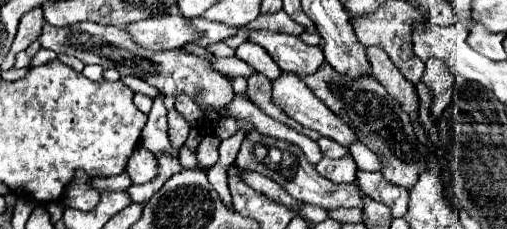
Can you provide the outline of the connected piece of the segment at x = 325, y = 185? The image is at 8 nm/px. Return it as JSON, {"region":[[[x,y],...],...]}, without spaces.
{"region":[[[257,131],[247,133],[247,137],[243,139],[235,165],[243,171],[257,171],[269,179],[273,179],[275,183],[279,183],[293,199],[299,199],[303,203],[311,203],[323,209],[337,209],[337,207],[361,207],[363,205],[363,197],[361,197],[361,189],[357,183],[349,183],[349,185],[337,185],[325,177],[321,177],[315,167],[305,159],[305,153],[287,141],[269,137],[269,135],[261,135]]]}

